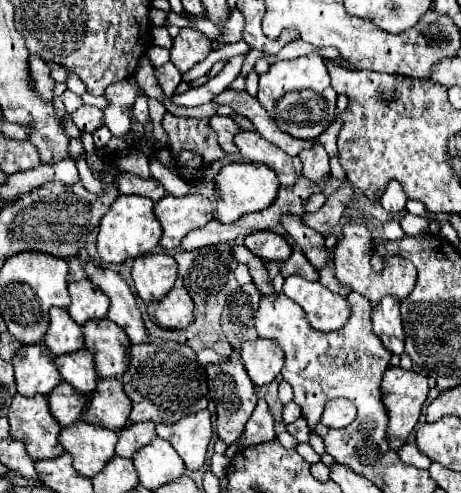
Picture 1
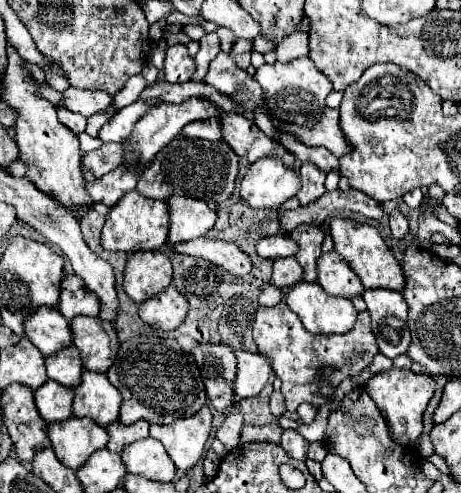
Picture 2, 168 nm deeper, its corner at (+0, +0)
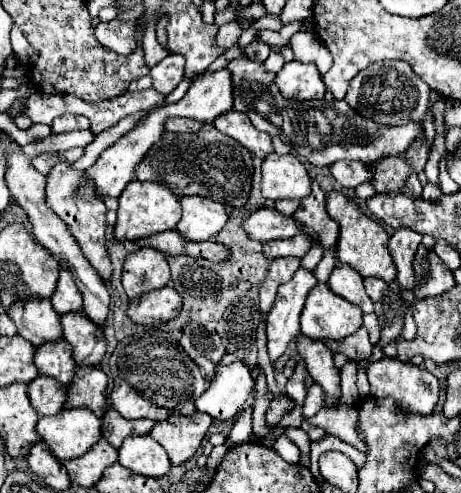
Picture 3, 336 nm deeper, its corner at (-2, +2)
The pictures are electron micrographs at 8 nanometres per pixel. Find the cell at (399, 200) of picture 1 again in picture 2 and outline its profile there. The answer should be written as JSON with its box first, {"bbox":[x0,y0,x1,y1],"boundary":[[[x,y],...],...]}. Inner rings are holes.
{"bbox":[389,210,409,242],"boundary":[[[393,210],[389,214],[389,226],[391,226],[391,236],[395,242],[403,242],[405,236],[409,234],[409,222],[399,210]]]}

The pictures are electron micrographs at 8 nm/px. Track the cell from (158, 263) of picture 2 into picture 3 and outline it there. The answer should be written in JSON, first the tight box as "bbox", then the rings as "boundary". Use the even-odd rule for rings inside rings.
{"bbox":[123,248,169,298],"boundary":[[[139,248],[137,252],[127,254],[123,264],[123,288],[129,298],[165,288],[167,282],[169,264],[165,254],[153,248]]]}

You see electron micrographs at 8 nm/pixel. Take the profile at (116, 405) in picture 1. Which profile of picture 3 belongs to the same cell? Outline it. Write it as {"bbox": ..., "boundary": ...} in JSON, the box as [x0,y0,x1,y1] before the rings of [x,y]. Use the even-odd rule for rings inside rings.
{"bbox":[67,366,107,418],"boundary":[[[79,366],[67,388],[67,408],[89,408],[97,418],[107,412],[107,374],[95,366]]]}

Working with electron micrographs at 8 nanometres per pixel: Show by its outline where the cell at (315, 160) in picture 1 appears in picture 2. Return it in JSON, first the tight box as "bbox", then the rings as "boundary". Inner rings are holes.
{"bbox":[297,164,325,206],"boundary":[[[303,164],[299,170],[301,176],[301,190],[297,194],[301,206],[311,204],[313,200],[321,198],[325,194],[325,172],[321,172],[319,168],[313,168],[311,164]]]}

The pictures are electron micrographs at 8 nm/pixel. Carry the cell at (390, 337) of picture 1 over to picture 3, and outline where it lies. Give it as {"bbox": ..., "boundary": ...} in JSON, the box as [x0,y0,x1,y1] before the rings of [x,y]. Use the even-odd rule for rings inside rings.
{"bbox":[365,278,407,348],"boundary":[[[365,278],[365,290],[375,304],[375,314],[381,324],[379,346],[383,348],[391,342],[397,342],[403,334],[407,312],[407,306],[399,294],[399,286],[387,284],[379,278]]]}

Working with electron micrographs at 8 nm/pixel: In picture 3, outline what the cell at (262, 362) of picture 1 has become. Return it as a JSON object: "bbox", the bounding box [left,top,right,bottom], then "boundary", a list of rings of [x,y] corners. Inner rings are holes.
{"bbox":[195,354,255,420],"boundary":[[[225,354],[223,362],[217,366],[215,380],[195,400],[195,406],[199,412],[207,412],[215,420],[229,420],[243,410],[253,388],[255,380],[251,368],[241,360],[235,360],[235,354]]]}

